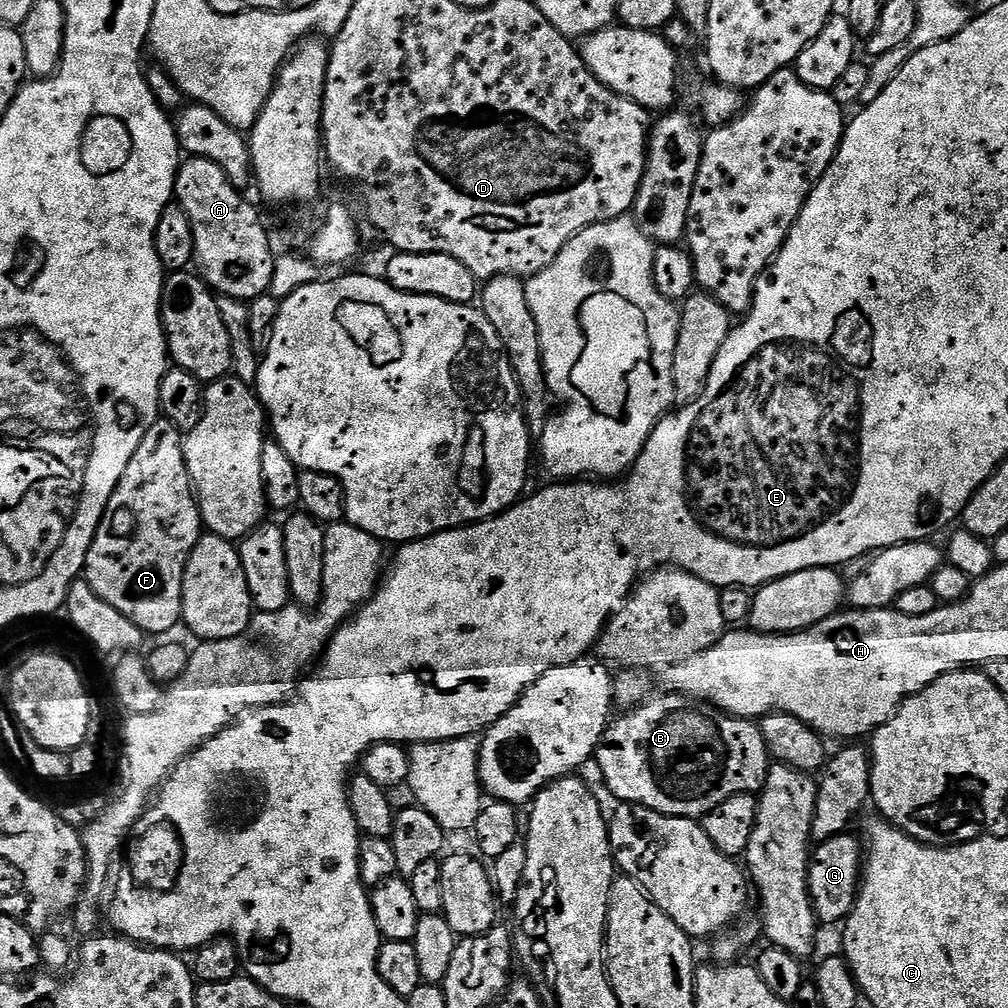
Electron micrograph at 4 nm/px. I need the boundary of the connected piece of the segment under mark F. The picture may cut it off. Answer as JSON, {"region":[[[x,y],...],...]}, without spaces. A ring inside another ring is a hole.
{"region":[[[157,418],[150,426],[150,430],[146,430],[146,438],[142,438],[142,446],[138,446],[138,450],[134,450],[134,458],[130,458],[130,466],[126,466],[126,474],[122,474],[122,482],[118,482],[118,490],[114,490],[114,498],[110,498],[110,502],[106,506],[106,514],[98,526],[98,534],[90,546],[90,554],[84,563],[83,579],[87,580],[98,598],[104,599],[114,610],[120,611],[130,622],[136,623],[145,634],[168,632],[175,624],[179,625],[181,623],[184,614],[182,610],[182,586],[184,585],[184,575],[188,565],[188,555],[192,553],[194,546],[202,535],[200,505],[188,473],[188,463],[184,453],[185,439],[185,433],[181,432],[178,426],[174,426],[169,420],[163,418]]]}

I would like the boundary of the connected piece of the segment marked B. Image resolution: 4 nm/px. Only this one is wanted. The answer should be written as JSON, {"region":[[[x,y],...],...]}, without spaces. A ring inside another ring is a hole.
{"region":[[[665,690],[661,696],[649,695],[641,704],[620,715],[609,723],[594,757],[605,786],[617,796],[617,801],[640,804],[664,816],[703,818],[707,812],[726,802],[726,798],[758,794],[764,789],[770,757],[759,723],[729,716],[695,696],[671,690]]]}

